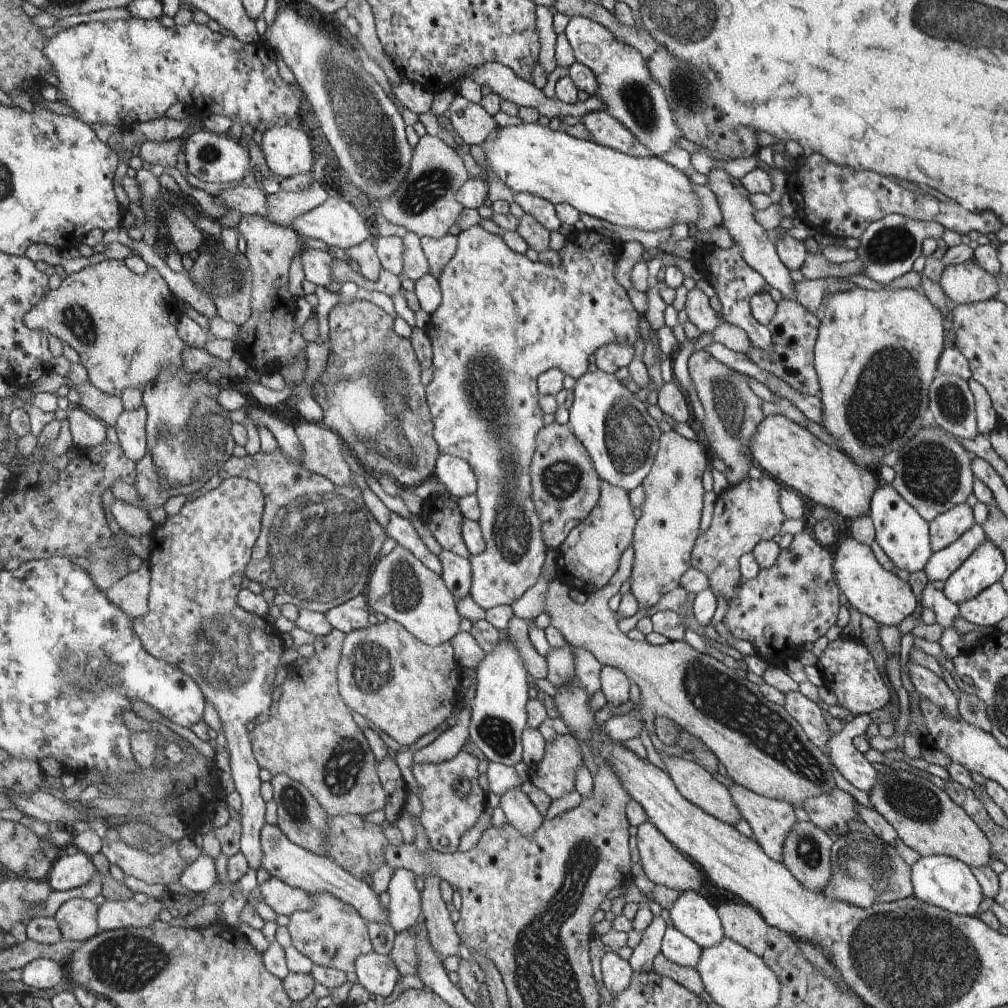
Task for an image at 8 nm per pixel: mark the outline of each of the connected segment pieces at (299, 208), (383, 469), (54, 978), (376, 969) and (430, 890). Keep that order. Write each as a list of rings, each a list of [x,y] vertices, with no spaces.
[[[312,179],[312,186],[304,192],[279,191],[273,194],[266,194],[266,206],[268,212],[263,215],[276,226],[290,228],[296,218],[302,214],[311,212],[314,208],[327,202],[329,195],[320,186],[318,181]]]
[[[367,298],[362,300],[354,300],[350,304],[338,304],[332,308],[328,314],[329,334],[331,344],[328,365],[325,373],[317,380],[315,385],[315,398],[324,410],[324,418],[322,424],[337,432],[346,445],[350,448],[356,458],[356,462],[360,466],[364,466],[365,470],[374,476],[390,476],[400,485],[408,488],[417,488],[423,482],[428,480],[436,473],[436,464],[438,458],[442,457],[442,450],[438,450],[437,439],[434,438],[434,418],[430,414],[430,404],[426,390],[426,382],[422,382],[422,378],[426,378],[426,370],[422,369],[422,364],[418,363],[418,356],[414,352],[411,341],[397,336],[393,328],[392,316],[388,315],[380,306],[376,306]]]
[[[40,958],[23,967],[22,981],[34,989],[49,990],[64,981],[62,964]]]
[[[375,951],[362,954],[357,959],[354,973],[358,983],[378,998],[390,996],[400,981],[400,973],[390,956],[377,954]]]
[[[430,874],[426,876],[421,891],[421,913],[427,925],[433,950],[442,958],[459,955],[460,938],[451,920],[451,914],[441,896],[441,878]]]

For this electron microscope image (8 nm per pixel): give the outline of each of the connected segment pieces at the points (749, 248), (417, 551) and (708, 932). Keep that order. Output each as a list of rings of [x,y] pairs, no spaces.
[[[713,168],[707,174],[705,183],[716,195],[720,210],[723,214],[723,226],[728,229],[728,233],[734,242],[740,244],[740,251],[744,261],[754,270],[764,276],[764,280],[772,288],[781,292],[782,296],[788,300],[796,299],[796,290],[794,290],[794,280],[790,278],[790,270],[782,263],[777,254],[776,245],[770,242],[767,230],[756,222],[754,213],[755,208],[748,199],[749,192],[745,189],[741,179],[734,178],[728,171],[722,168]]]
[[[392,510],[390,514],[390,524],[386,526],[386,531],[398,545],[408,548],[412,551],[429,570],[434,571],[434,574],[442,574],[442,564],[440,560],[428,550],[426,544],[422,542],[416,530],[412,527],[411,522],[400,516],[398,512]]]
[[[684,891],[670,910],[673,927],[698,946],[717,946],[725,938],[720,916],[698,891]]]

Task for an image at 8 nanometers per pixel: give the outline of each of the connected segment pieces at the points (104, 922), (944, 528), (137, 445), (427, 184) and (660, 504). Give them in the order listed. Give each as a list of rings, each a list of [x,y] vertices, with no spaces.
[[[153,898],[145,904],[137,904],[133,899],[125,902],[99,899],[97,903],[97,924],[100,931],[145,928],[154,920],[159,920],[160,912],[166,909],[163,901]]]
[[[960,503],[934,518],[929,523],[932,551],[939,552],[953,544],[974,523],[972,508],[968,503]]]
[[[142,403],[134,410],[123,411],[115,425],[122,451],[135,463],[142,460],[144,454],[149,451],[145,430],[147,418],[145,405]]]
[[[426,134],[419,138],[418,145],[413,149],[410,170],[400,182],[398,190],[374,205],[390,224],[402,226],[420,238],[442,238],[449,234],[448,229],[458,221],[458,216],[464,210],[461,202],[458,202],[457,193],[466,180],[469,180],[468,172],[456,150],[438,136]]]
[[[674,430],[660,433],[653,469],[641,485],[644,490],[644,502],[640,506],[642,514],[633,533],[630,593],[638,600],[642,610],[652,608],[664,594],[676,590],[682,574],[690,568],[694,540],[700,534],[704,496],[702,474],[706,464],[706,454],[697,441],[686,440]]]

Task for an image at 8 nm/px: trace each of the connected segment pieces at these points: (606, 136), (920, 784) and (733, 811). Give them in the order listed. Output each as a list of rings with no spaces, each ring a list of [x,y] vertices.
[[[592,111],[582,117],[582,123],[590,133],[591,140],[599,145],[634,155],[635,157],[653,156],[640,141],[609,112]]]
[[[888,770],[879,776],[869,792],[873,808],[896,830],[899,840],[920,857],[948,855],[964,862],[968,867],[988,866],[992,859],[992,846],[986,834],[954,803],[950,796],[918,774],[906,770]]]
[[[664,754],[663,762],[677,790],[689,802],[730,826],[736,826],[742,820],[742,814],[734,804],[729,788],[720,784],[709,771],[694,761],[682,760],[678,756]]]

